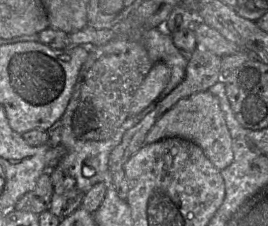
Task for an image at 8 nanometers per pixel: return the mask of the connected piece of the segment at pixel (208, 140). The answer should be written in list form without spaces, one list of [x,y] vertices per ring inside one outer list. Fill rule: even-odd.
[[[208,90],[180,99],[159,116],[147,132],[144,144],[151,144],[167,138],[181,138],[198,145],[206,158],[219,171],[228,167],[233,161],[229,130],[218,99]]]

